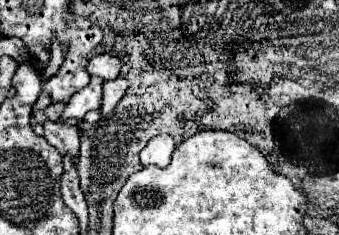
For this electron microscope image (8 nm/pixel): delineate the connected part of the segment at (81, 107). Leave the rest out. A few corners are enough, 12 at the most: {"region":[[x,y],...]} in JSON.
{"region":[[99,77],[71,97],[61,115],[81,121],[87,111],[101,107]]}

